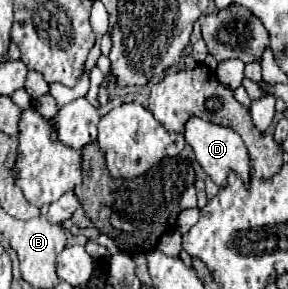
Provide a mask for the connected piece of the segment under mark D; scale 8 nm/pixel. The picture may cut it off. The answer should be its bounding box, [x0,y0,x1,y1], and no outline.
[185,116,249,186]

